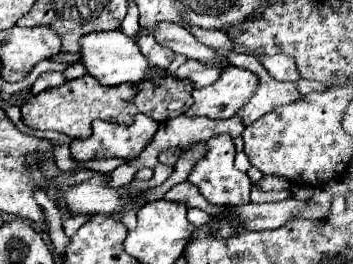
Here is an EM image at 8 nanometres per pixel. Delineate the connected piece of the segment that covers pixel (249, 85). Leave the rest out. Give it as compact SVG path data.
M229 66L221 70L215 84L193 90L193 106L185 110L187 116L231 118L257 88L257 76L249 70Z

